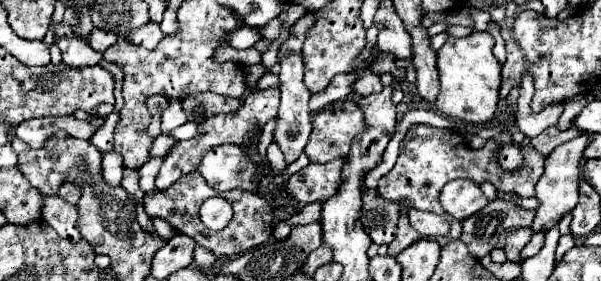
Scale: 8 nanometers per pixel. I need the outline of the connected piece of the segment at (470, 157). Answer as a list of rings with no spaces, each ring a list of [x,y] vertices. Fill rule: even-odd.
[[[428,124],[413,125],[405,133],[405,139],[401,141],[401,153],[399,153],[395,167],[385,177],[379,179],[379,187],[377,187],[377,193],[387,201],[397,201],[397,203],[409,201],[409,203],[401,203],[401,217],[399,217],[397,235],[395,235],[393,243],[389,243],[389,255],[391,257],[397,257],[405,247],[409,247],[413,241],[421,239],[419,233],[409,225],[409,219],[407,219],[409,207],[431,211],[437,215],[445,215],[439,197],[443,185],[453,181],[453,179],[463,177],[463,179],[471,179],[479,185],[489,181],[499,191],[507,191],[507,193],[511,191],[511,193],[517,193],[521,197],[533,197],[535,195],[535,183],[543,175],[543,165],[545,165],[547,157],[537,153],[531,145],[525,145],[521,149],[521,153],[523,153],[521,167],[515,171],[507,171],[497,161],[499,145],[501,145],[499,141],[489,139],[485,143],[485,147],[471,149],[461,133],[451,131],[451,129],[435,129]]]

